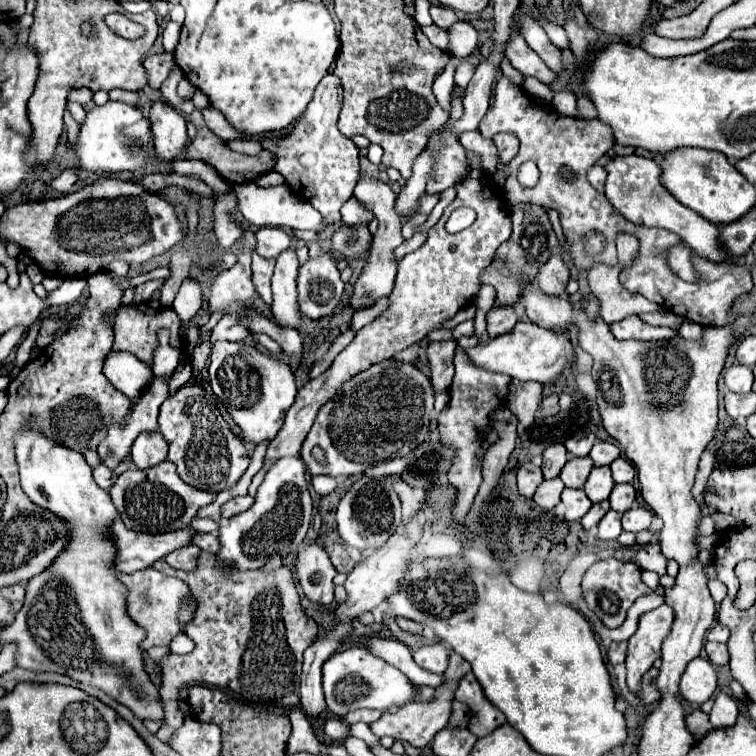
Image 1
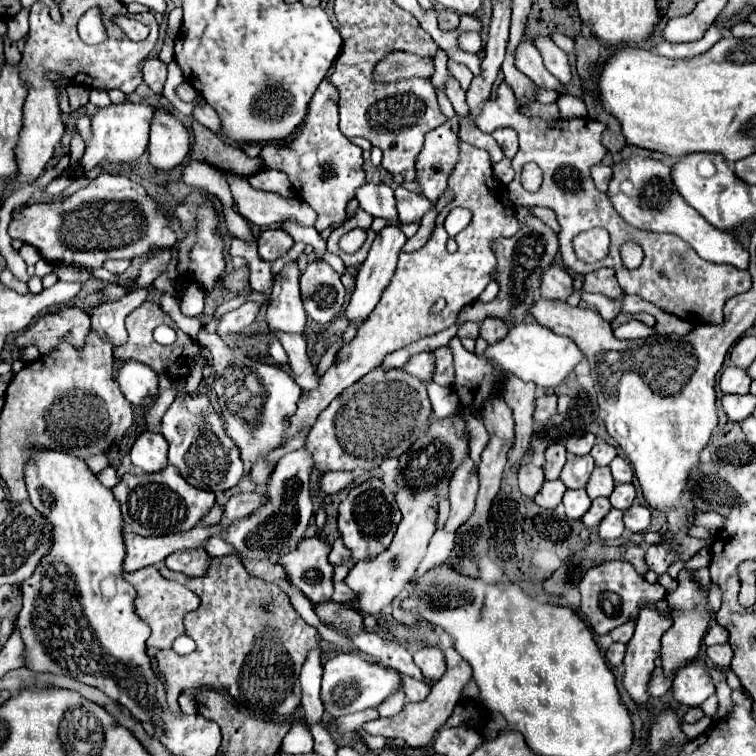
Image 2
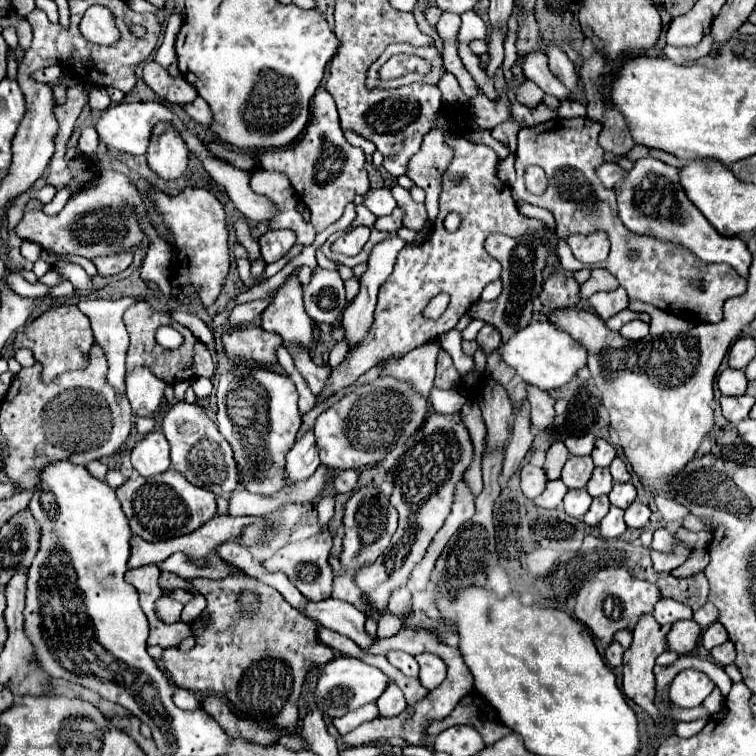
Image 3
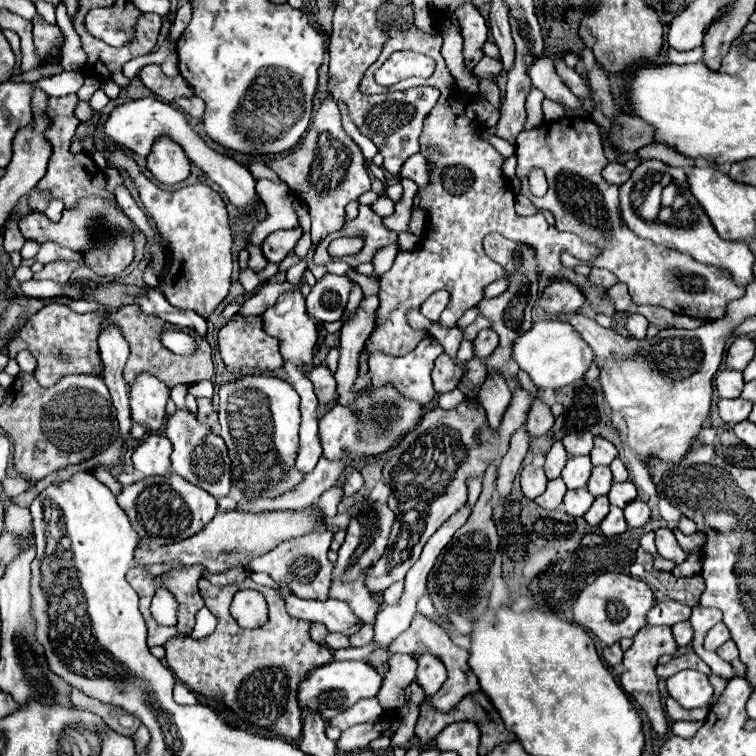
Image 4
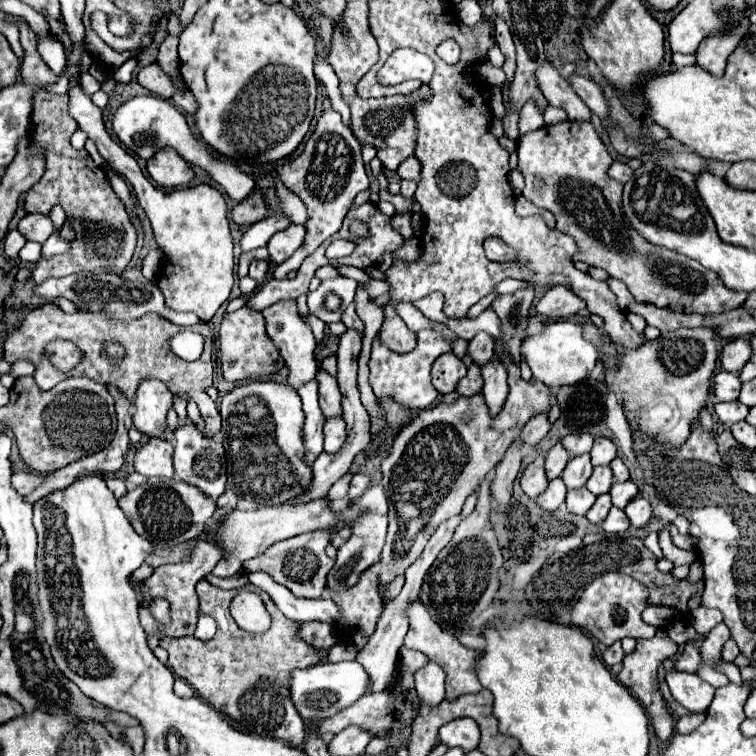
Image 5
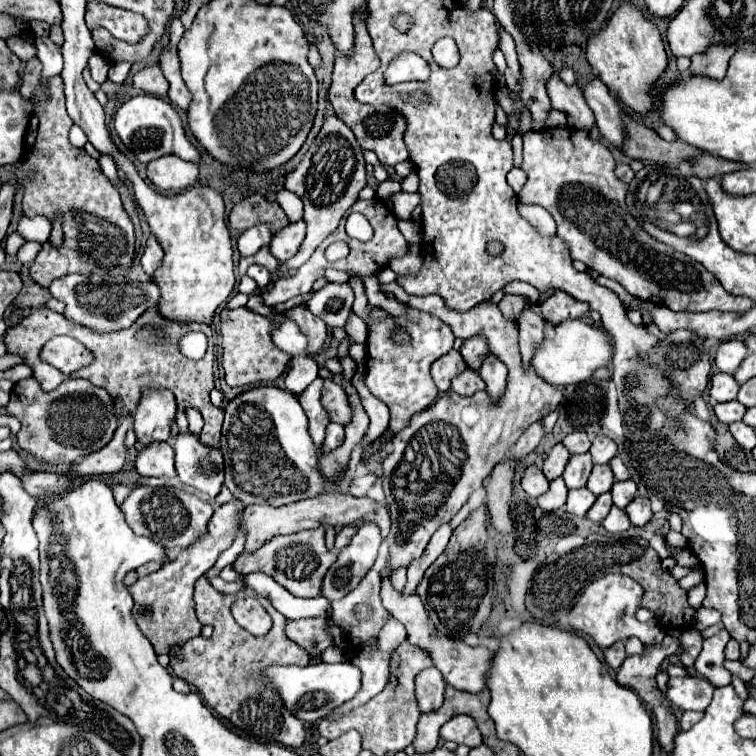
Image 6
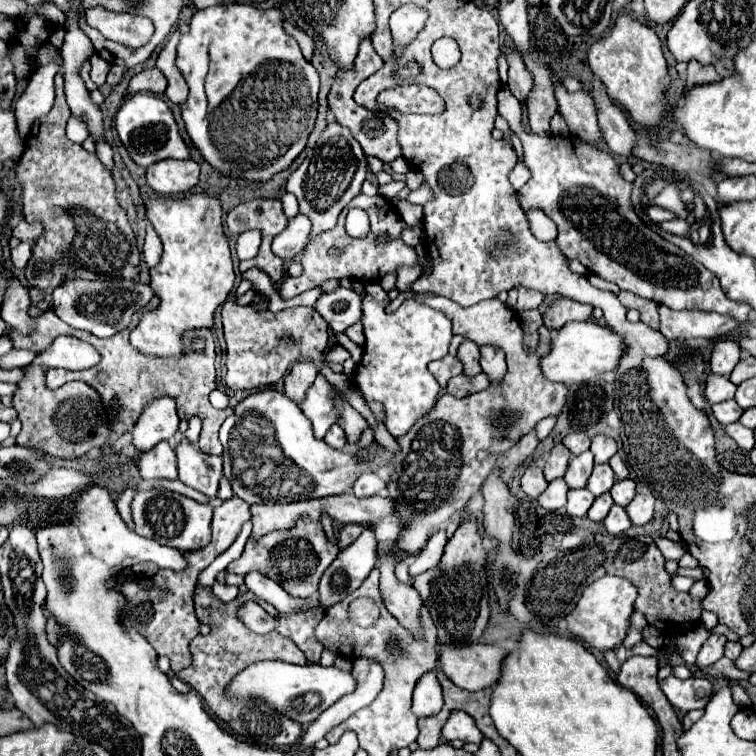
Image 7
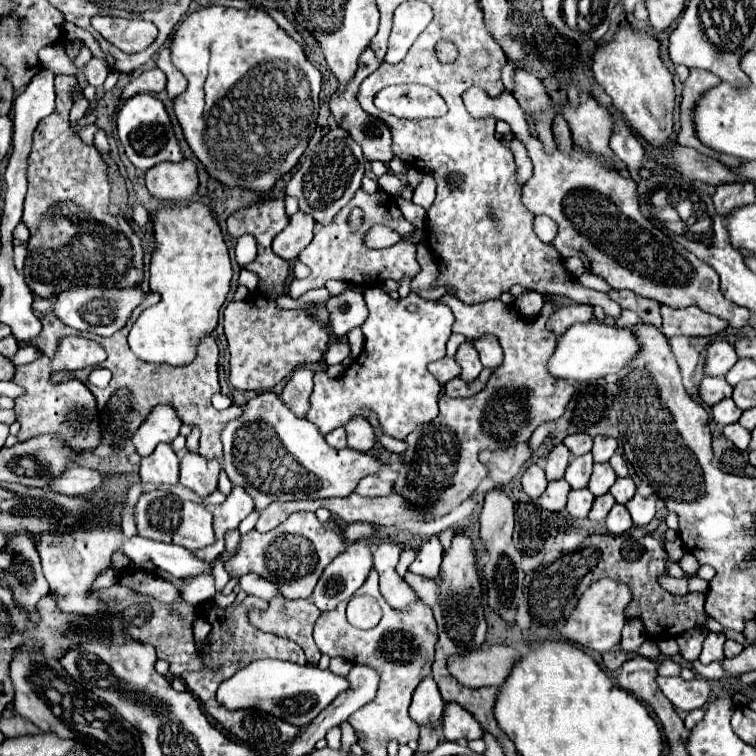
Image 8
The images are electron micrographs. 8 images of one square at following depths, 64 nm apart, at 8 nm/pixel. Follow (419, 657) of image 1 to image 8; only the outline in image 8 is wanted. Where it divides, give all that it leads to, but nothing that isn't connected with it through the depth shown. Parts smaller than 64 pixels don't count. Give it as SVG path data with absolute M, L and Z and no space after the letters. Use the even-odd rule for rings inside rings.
M424 678L412 696L410 718L418 726L428 726L428 728L440 730L442 728L442 710L444 710L444 702L442 702L436 682L432 678Z

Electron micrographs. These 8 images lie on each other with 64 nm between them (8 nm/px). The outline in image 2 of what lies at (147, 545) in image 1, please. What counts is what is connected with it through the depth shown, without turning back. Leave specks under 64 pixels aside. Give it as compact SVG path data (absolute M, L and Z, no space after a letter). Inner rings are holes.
M222 524L198 526L188 532L168 534L168 536L158 536L158 538L142 538L142 536L136 536L134 532L124 532L124 542L126 542L124 570L134 572L140 568L158 564L176 550L202 548L208 538L212 538L214 534L220 534L224 528L226 526Z

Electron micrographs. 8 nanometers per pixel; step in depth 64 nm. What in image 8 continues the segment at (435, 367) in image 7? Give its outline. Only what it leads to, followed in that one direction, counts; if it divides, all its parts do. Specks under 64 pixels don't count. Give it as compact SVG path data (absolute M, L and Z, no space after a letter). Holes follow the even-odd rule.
M442 358L442 360L436 360L432 364L428 364L428 370L434 374L434 378L444 386L448 380L456 378L460 374L460 366L456 364L454 358Z

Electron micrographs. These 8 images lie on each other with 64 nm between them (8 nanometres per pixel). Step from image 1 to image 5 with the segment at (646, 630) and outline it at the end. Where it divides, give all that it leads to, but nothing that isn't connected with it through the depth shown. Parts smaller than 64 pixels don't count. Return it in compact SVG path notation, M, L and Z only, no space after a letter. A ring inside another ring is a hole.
M660 630L654 638L650 638L650 640L640 640L638 646L636 646L636 650L634 650L632 654L626 654L626 658L624 658L624 668L622 668L622 672L618 674L618 680L620 680L620 682L642 702L642 706L646 708L646 714L652 718L652 726L654 726L654 730L656 730L656 736L658 736L662 742L668 742L668 740L670 740L670 736L672 736L672 732L674 732L674 722L676 722L676 720L674 720L674 716L668 712L666 702L664 702L664 698L662 698L662 694L660 694L656 672L658 672L658 666L662 664L662 660L670 658L670 656L676 654L676 652L678 652L678 644L674 644L674 642L666 636L666 632Z

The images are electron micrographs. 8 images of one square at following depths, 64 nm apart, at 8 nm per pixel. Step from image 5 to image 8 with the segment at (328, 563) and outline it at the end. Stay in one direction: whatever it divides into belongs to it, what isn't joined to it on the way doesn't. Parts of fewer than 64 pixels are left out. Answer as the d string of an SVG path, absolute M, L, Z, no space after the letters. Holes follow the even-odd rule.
M298 512L298 514L288 516L288 520L284 520L284 524L278 524L270 532L260 534L256 530L250 530L248 534L244 534L242 542L240 542L240 550L224 564L224 568L230 576L244 576L248 572L256 572L258 576L264 576L264 580L272 580L280 588L284 598L290 598L290 600L310 598L324 568L344 550L346 550L346 542L340 536L340 528L334 518L330 518L328 522L320 522L316 518L316 514L312 514L312 512Z

